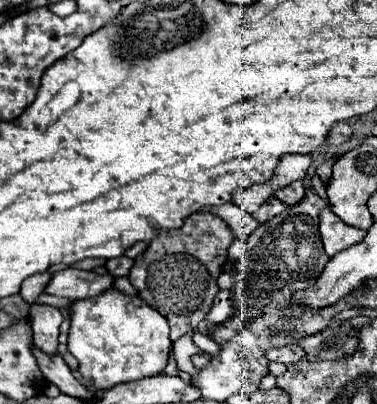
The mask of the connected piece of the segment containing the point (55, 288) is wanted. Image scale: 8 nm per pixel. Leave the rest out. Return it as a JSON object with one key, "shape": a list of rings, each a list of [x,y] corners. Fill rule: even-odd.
{"shape":[[[65,268],[51,278],[45,292],[69,298],[73,302],[73,300],[93,298],[101,292],[107,292],[113,288],[113,282],[115,282],[115,276],[111,276],[111,274],[99,276],[95,272]]]}

